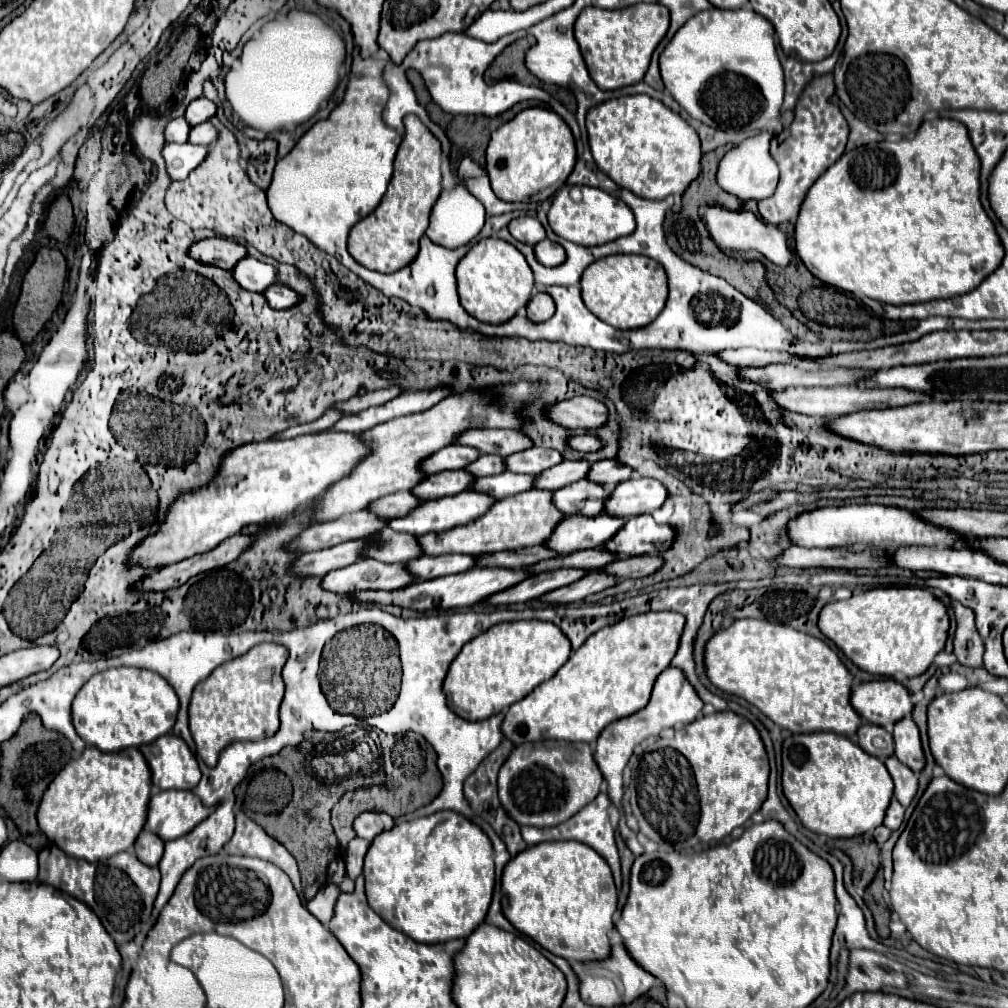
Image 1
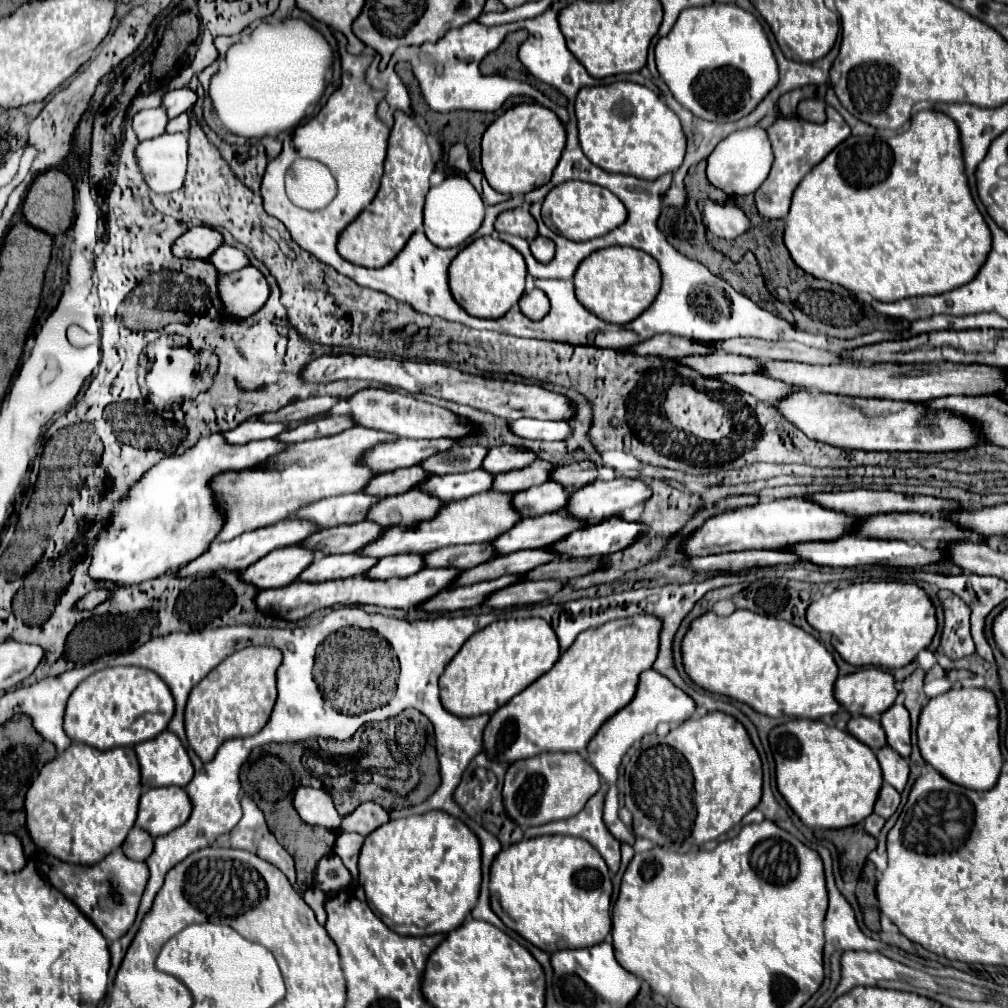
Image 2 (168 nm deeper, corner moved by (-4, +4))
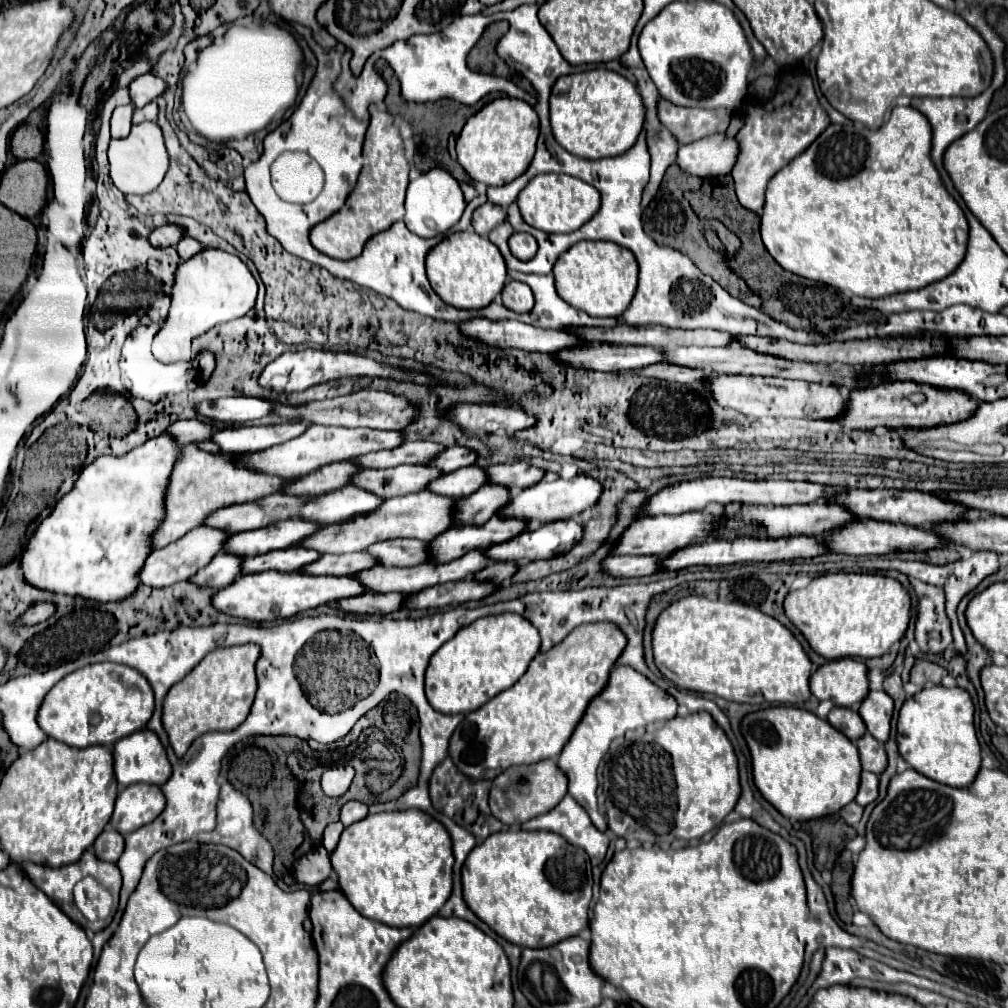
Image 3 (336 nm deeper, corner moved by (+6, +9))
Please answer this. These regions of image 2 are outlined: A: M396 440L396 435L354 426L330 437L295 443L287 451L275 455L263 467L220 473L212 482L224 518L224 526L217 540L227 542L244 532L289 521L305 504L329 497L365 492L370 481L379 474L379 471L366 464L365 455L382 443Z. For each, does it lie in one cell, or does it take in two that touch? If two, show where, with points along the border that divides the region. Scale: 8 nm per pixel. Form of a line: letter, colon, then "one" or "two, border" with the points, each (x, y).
A: one

